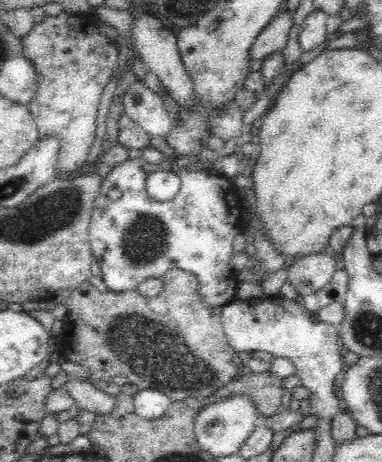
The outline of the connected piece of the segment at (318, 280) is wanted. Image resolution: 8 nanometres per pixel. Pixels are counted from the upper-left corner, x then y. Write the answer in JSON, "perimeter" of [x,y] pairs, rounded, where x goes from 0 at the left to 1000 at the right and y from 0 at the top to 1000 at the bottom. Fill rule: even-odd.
{"perimeter":[[[851,545],[772,561],[751,580],[751,608],[788,639],[809,639],[846,623],[885,589],[880,569]]]}

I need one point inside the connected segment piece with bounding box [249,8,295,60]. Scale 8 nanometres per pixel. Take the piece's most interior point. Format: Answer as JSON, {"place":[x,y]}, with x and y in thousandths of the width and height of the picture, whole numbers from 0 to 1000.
{"place":[715,80]}

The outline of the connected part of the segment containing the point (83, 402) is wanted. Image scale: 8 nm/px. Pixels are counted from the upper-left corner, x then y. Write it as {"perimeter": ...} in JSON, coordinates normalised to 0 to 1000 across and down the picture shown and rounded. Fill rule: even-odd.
{"perimeter":[[[188,820],[168,831],[196,877],[215,890],[288,898],[301,887],[301,859],[249,840],[236,825]]]}

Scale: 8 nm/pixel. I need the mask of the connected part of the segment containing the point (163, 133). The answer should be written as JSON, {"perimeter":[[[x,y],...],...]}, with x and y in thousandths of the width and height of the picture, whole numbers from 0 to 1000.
{"perimeter":[[[356,173],[319,208],[325,242],[372,281],[403,297],[435,299],[450,284],[448,255],[435,242],[424,208]]]}

